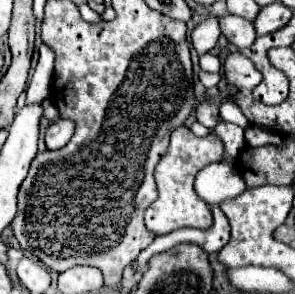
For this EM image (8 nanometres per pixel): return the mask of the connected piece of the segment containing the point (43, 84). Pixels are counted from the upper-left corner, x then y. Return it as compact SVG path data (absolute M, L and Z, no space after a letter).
M40 45L40 57L38 57L38 65L34 69L34 75L32 75L32 81L26 89L28 97L26 97L26 103L32 105L32 103L42 103L44 99L48 99L50 95L50 77L52 77L52 71L54 71L54 57L52 57L52 51L46 47L46 45Z

